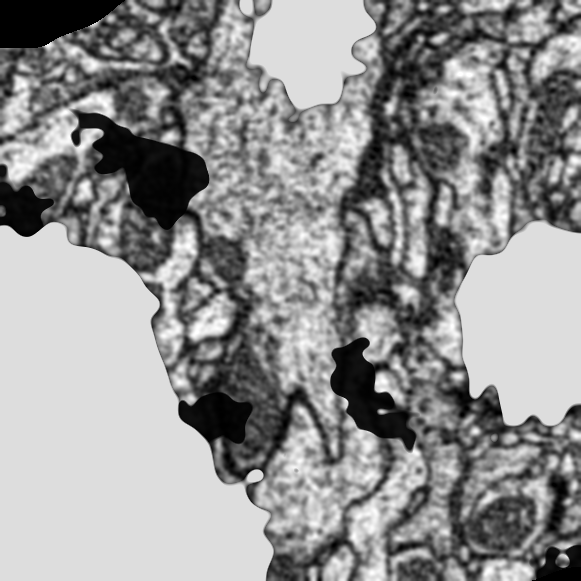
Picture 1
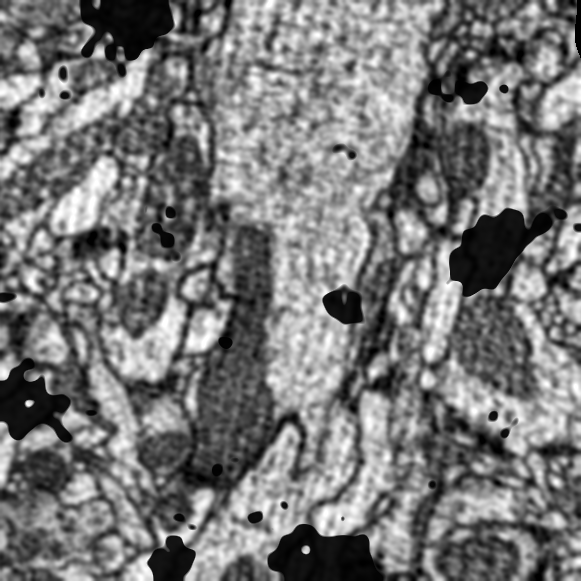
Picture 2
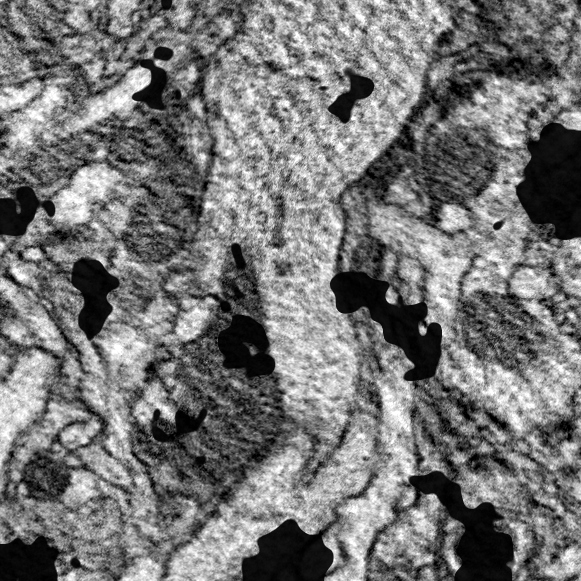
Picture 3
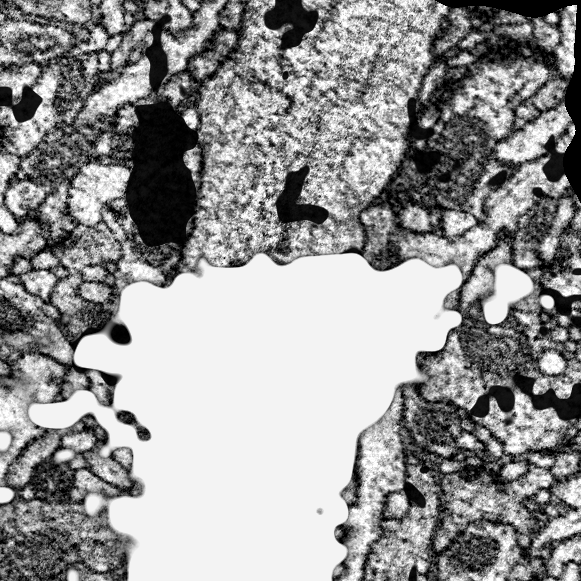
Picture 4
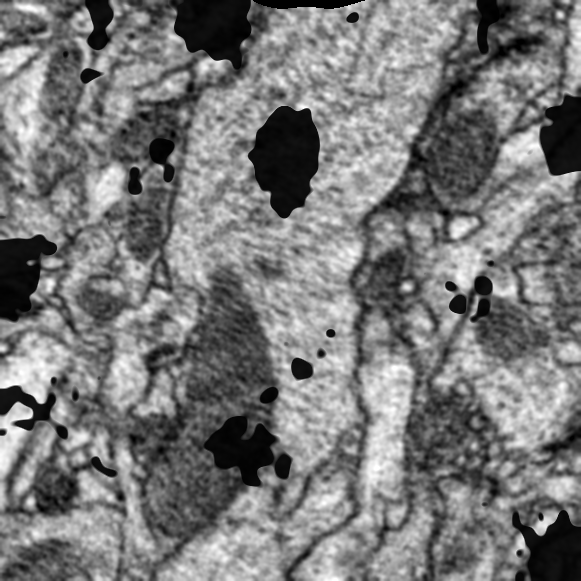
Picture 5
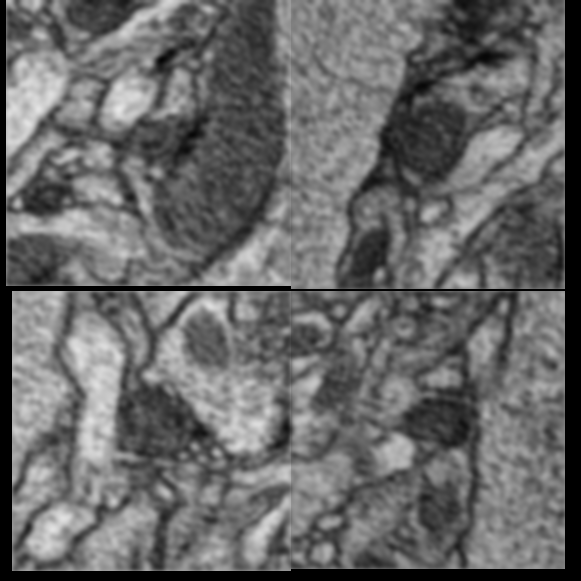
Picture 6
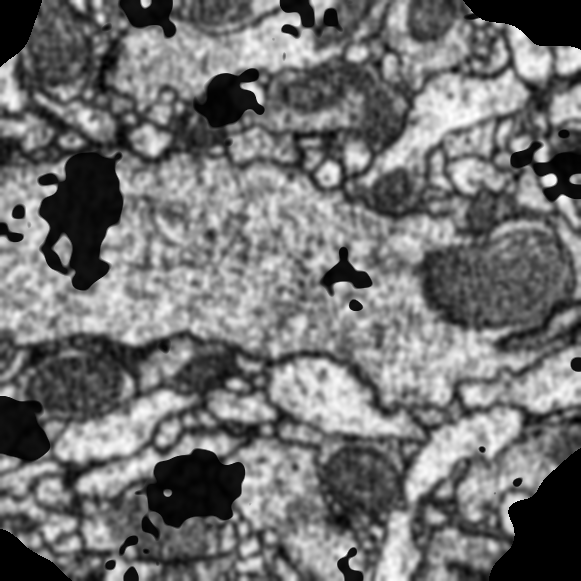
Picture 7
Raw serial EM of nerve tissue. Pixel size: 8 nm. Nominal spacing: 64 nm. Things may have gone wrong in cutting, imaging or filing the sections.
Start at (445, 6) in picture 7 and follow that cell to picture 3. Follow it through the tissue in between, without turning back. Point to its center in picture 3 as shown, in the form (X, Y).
(15, 310)

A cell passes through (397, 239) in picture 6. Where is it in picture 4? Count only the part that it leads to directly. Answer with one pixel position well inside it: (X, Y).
(414, 217)

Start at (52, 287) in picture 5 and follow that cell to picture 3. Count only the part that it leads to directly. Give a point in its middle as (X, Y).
(25, 273)

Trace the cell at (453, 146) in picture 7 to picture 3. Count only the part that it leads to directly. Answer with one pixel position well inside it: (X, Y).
(71, 372)

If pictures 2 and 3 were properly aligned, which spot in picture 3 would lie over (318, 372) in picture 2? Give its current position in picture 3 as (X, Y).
(329, 365)

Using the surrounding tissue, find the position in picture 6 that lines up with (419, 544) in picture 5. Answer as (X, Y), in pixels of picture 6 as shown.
(143, 526)

